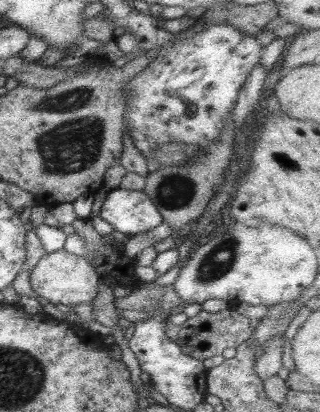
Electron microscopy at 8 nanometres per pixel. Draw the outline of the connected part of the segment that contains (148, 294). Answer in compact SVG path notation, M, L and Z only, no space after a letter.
M151 282L141 284L124 297L113 297L112 304L121 310L148 310L162 309L168 310L174 306L181 305L182 302L173 286L153 286Z

